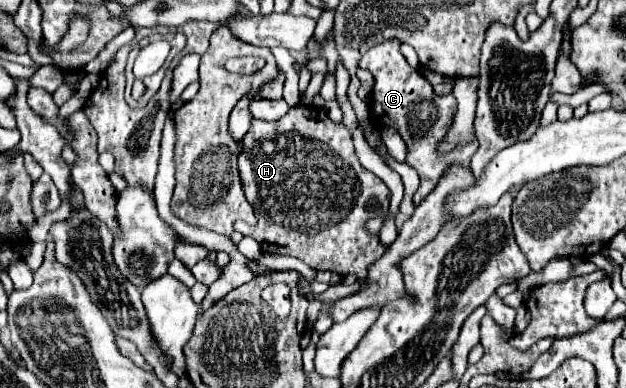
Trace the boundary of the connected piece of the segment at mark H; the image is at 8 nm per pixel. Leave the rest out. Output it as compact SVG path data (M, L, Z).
M297 104L281 120L253 120L241 140L239 174L245 198L259 220L251 230L251 238L259 242L261 252L289 254L315 270L331 270L341 276L353 272L357 278L367 276L367 268L385 254L387 246L379 242L379 236L371 236L365 224L389 210L389 188L381 178L361 166L349 130L333 122L325 108Z

